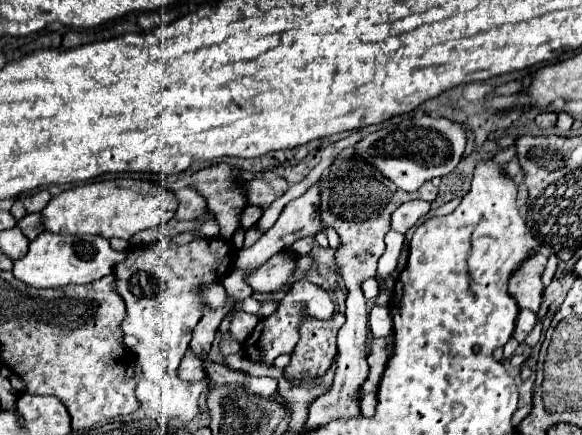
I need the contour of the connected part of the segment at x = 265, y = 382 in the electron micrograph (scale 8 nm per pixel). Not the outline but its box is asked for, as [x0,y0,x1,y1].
[246,378,278,398]

